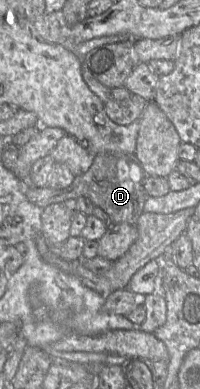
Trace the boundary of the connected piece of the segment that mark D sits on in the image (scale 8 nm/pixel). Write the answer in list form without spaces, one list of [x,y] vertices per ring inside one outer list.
[[[101,152],[95,155],[91,167],[75,177],[71,185],[63,189],[50,187],[29,187],[25,189],[27,199],[45,208],[53,203],[62,203],[69,199],[84,196],[93,204],[104,210],[112,224],[129,223],[137,225],[138,218],[144,212],[144,204],[149,196],[144,188],[146,174],[135,154],[120,152]]]

